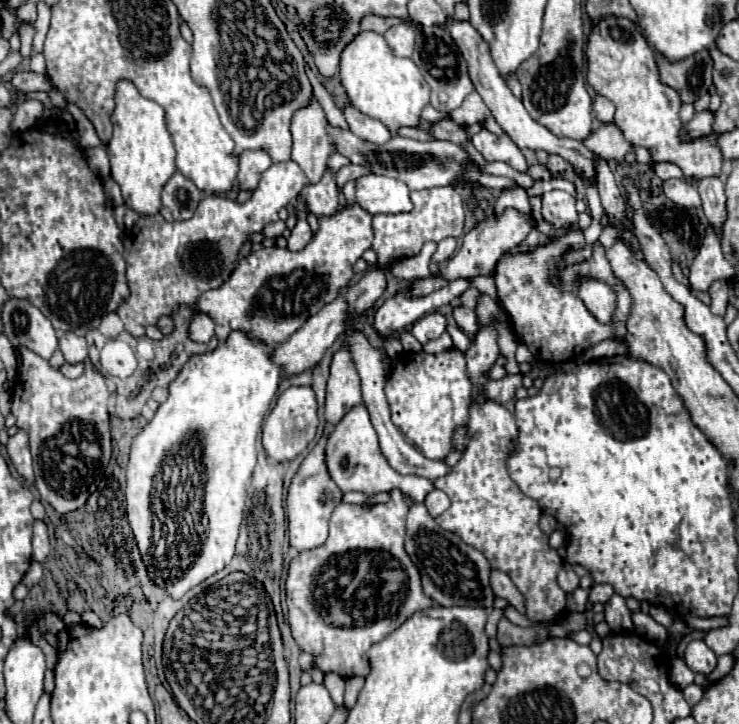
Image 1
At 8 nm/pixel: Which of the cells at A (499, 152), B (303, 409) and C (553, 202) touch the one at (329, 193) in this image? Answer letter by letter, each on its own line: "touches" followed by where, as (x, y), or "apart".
A: apart
B: apart
C: apart

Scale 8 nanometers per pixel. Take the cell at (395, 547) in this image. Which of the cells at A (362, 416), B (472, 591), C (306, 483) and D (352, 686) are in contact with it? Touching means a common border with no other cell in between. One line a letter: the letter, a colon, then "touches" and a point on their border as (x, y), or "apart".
A: touches (398, 489)
B: touches (413, 562)
C: touches (327, 535)
D: touches (355, 676)

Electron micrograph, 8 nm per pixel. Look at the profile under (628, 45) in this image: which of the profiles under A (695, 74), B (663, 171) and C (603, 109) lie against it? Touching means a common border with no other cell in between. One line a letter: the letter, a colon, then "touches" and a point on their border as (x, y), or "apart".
A: touches (664, 82)
B: touches (673, 164)
C: touches (611, 102)

